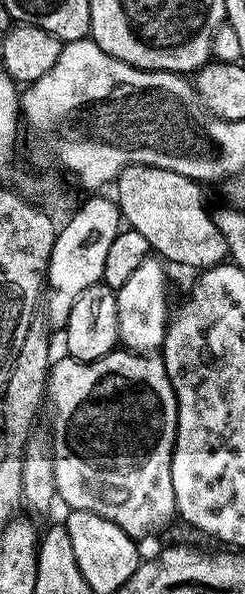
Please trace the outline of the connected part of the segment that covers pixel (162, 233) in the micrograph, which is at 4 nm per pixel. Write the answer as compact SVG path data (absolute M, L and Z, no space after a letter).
M134 164L121 172L115 187L113 194L120 217L132 231L144 235L152 251L164 261L189 266L194 270L214 268L226 261L228 244L215 224L202 190L204 187L198 181L176 171Z

